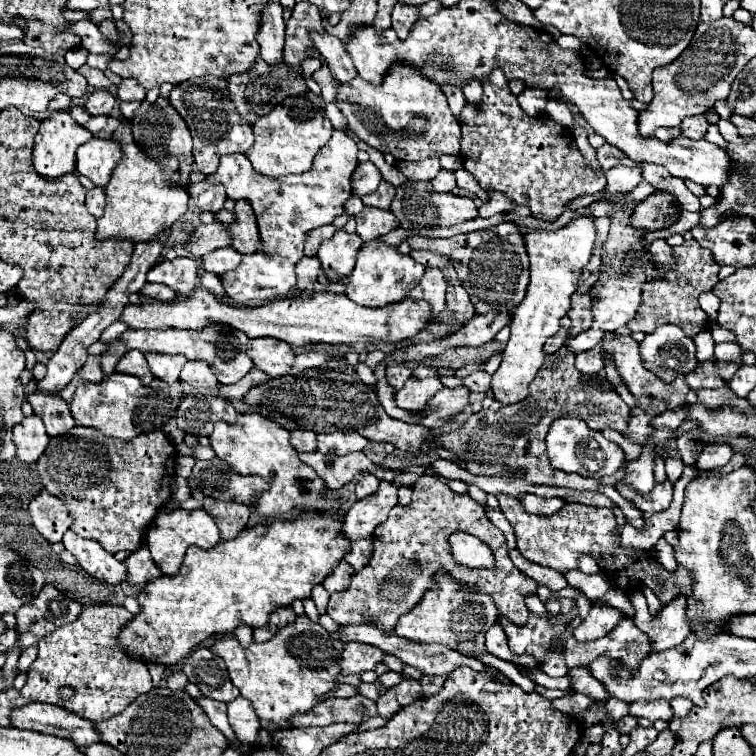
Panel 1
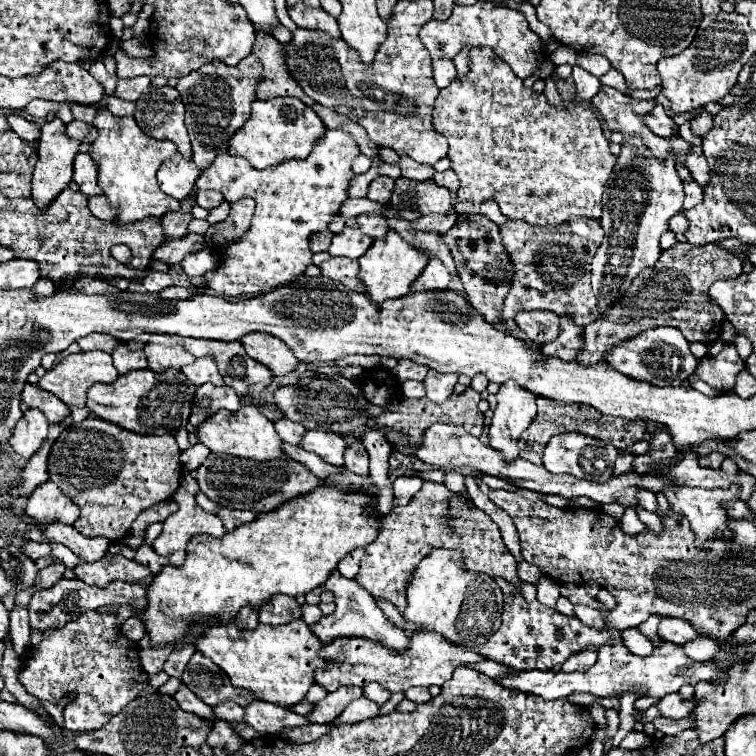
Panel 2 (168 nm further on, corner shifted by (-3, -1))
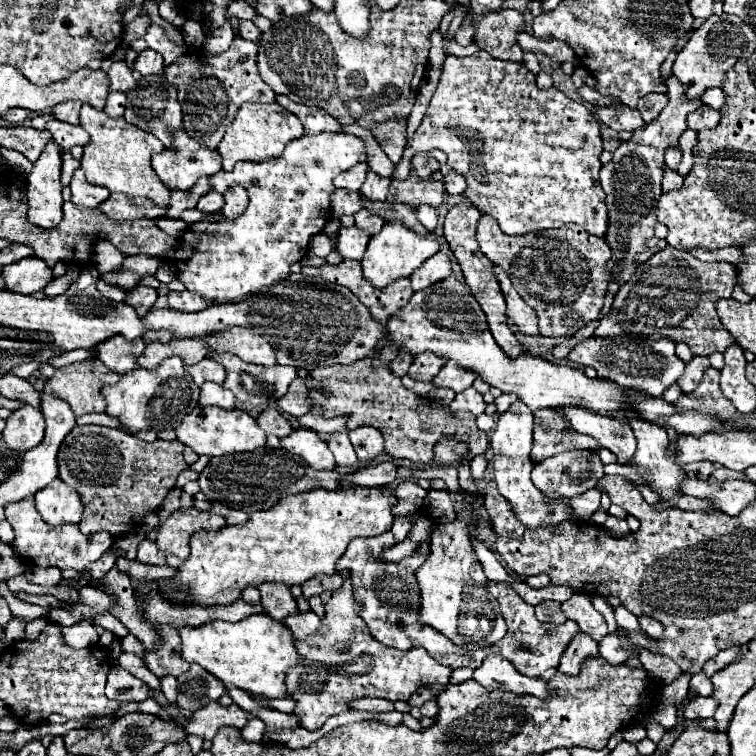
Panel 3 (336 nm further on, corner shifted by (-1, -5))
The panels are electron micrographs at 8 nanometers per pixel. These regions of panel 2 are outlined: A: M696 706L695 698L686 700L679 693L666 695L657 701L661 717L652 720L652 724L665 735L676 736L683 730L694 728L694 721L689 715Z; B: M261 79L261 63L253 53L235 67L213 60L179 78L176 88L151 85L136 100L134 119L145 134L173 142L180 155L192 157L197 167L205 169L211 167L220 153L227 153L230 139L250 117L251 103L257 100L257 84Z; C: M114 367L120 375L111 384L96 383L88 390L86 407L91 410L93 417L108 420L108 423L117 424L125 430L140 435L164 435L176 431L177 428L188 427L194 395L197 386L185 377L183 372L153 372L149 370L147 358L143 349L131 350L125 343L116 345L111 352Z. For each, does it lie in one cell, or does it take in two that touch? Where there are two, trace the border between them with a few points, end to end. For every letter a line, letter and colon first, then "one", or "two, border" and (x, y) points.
A: two, border (661, 717), (665, 716), (673, 719), (688, 717)
B: two, border (176, 88), (184, 108), (183, 122), (190, 140), (191, 156)
C: two, border (147, 368), (127, 371), (120, 375)

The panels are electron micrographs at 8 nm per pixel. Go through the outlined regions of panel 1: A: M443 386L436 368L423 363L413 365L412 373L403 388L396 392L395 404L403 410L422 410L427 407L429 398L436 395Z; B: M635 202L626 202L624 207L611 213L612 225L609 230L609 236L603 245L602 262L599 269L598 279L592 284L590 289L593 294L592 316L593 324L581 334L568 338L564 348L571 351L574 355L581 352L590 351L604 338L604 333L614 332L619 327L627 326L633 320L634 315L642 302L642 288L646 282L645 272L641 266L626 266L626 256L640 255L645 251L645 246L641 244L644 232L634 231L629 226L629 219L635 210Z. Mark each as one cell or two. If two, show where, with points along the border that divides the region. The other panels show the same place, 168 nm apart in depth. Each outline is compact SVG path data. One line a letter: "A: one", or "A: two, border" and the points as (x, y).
A: one
B: one

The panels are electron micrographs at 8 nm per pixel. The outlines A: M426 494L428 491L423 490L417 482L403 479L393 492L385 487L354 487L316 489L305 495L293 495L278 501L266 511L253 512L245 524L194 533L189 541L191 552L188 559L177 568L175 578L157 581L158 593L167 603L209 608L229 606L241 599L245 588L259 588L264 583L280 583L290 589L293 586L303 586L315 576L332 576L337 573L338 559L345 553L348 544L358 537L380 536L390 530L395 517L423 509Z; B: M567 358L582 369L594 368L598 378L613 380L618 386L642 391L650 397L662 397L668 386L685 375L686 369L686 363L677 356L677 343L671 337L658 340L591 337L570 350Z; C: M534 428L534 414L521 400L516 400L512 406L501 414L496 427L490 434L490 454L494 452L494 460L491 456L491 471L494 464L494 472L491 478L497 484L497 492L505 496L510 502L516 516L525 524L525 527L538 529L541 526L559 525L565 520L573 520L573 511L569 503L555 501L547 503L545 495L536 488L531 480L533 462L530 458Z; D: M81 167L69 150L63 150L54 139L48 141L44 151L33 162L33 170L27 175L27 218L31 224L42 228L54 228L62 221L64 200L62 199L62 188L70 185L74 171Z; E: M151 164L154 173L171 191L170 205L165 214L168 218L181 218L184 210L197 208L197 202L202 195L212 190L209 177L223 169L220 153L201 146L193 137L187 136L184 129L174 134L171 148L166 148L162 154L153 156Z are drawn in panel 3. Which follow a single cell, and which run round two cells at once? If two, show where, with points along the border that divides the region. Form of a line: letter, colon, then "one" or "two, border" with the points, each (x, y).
A: two, border (393, 492), (392, 495), (396, 501), (390, 510), (395, 516)
B: one
C: one
D: two, border (63, 150), (60, 172), (60, 182), (63, 185)
E: two, border (208, 177), (202, 176), (192, 187), (187, 189), (171, 191)

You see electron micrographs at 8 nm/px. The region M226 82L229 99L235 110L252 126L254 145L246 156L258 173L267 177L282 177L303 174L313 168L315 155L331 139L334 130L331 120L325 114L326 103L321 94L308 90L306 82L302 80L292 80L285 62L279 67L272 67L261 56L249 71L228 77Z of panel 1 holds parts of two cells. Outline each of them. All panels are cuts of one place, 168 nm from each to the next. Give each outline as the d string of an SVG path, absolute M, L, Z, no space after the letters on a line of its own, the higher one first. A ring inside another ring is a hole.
M261 56L258 57L249 71L228 77L226 82L230 101L240 117L249 126L253 126L257 119L269 114L273 110L273 107L284 102L284 100L308 91L306 82L292 80L289 77L285 62L279 67L272 67L272 65L265 63L265 60Z
M305 91L279 103L269 114L252 126L254 145L246 153L253 168L267 177L303 174L313 168L315 155L331 139L334 130L325 114L326 103L321 94Z

